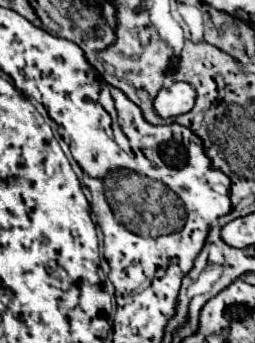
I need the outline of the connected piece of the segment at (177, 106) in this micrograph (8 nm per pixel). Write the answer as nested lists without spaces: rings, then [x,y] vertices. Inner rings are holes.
[[[174,82],[168,88],[162,88],[154,100],[154,108],[162,118],[186,114],[196,102],[196,90],[188,82]]]

